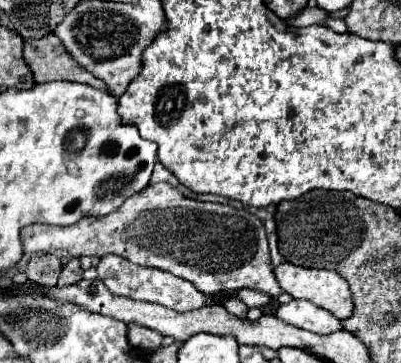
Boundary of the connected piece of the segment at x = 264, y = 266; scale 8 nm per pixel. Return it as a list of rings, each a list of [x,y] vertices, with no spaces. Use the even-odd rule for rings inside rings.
[[[167,183],[145,187],[141,193],[129,197],[121,209],[101,219],[83,217],[69,227],[27,225],[21,229],[21,243],[25,255],[59,249],[73,257],[115,253],[135,265],[163,269],[183,277],[205,295],[253,289],[277,299],[283,293],[273,275],[263,223],[255,215],[229,205],[187,199]]]

